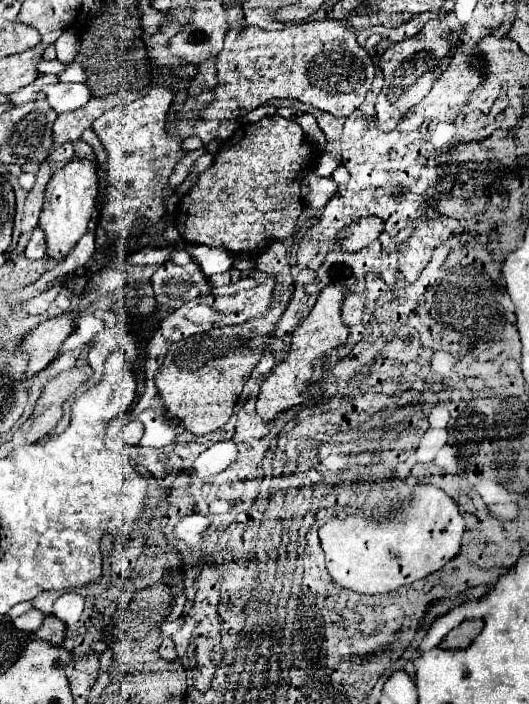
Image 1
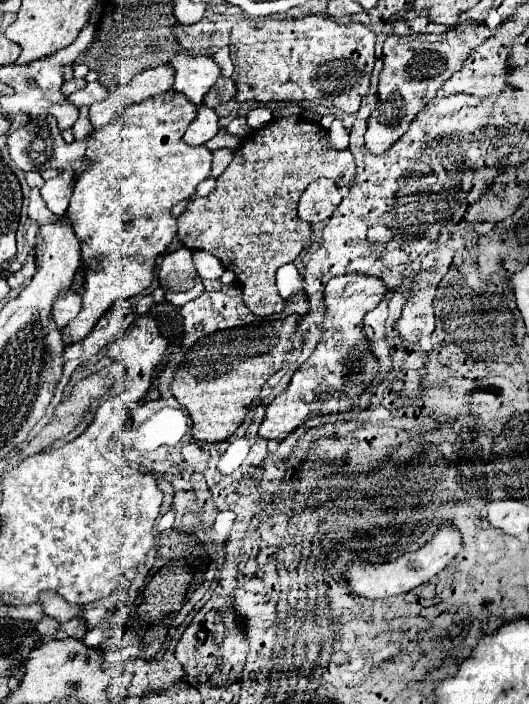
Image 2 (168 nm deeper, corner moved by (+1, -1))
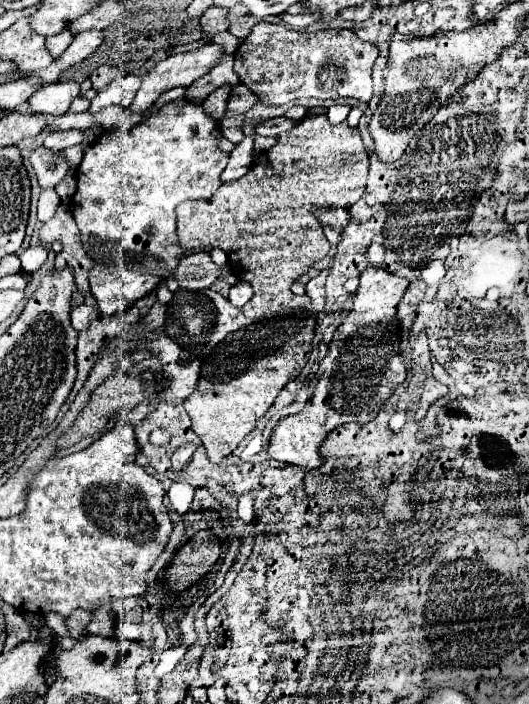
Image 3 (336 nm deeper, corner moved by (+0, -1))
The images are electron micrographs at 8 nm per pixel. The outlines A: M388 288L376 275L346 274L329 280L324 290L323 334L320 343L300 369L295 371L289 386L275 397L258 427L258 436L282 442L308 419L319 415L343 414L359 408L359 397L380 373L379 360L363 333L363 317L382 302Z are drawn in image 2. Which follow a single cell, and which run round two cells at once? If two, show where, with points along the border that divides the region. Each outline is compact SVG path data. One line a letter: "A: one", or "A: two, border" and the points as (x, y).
A: one

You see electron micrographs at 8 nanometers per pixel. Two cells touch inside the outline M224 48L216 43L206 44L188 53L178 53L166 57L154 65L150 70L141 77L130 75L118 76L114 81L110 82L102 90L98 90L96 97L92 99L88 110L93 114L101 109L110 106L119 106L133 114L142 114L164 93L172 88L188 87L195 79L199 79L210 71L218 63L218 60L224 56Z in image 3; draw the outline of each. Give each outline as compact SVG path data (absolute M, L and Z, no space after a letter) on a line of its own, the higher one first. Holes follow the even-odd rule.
M216 43L206 44L188 53L178 53L166 57L154 65L150 70L139 77L139 89L134 97L134 101L130 104L128 111L133 114L142 114L164 93L172 88L188 87L195 79L199 79L210 71L218 63L218 60L224 56L224 48Z
M130 75L118 76L102 90L98 90L96 97L92 99L88 110L93 114L110 106L119 106L128 110L139 89L139 77Z

